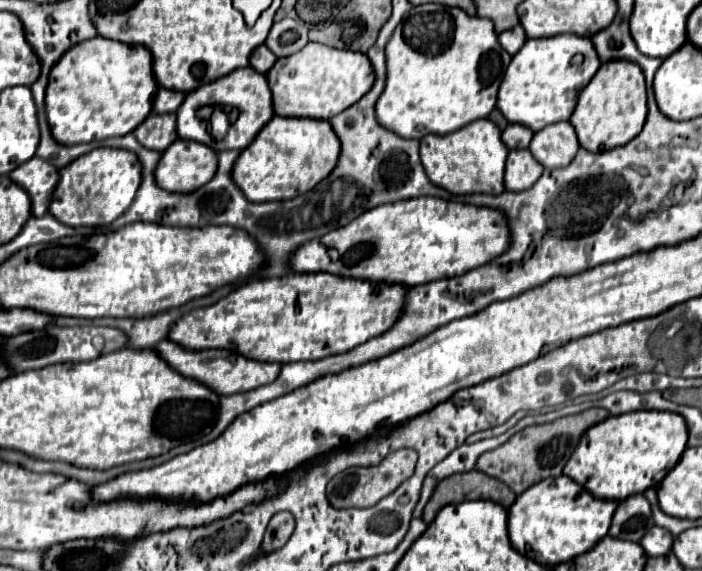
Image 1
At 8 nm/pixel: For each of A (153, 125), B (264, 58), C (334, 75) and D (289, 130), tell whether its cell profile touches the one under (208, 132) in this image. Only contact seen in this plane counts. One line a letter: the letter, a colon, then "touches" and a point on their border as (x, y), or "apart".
A: touches (176, 124)
B: touches (256, 70)
C: touches (270, 94)
D: touches (256, 135)

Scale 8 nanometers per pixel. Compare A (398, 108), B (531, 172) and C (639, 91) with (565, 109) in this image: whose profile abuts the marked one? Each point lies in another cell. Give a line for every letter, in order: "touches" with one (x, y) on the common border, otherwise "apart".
A: touches (500, 82)
B: apart
C: touches (583, 90)

